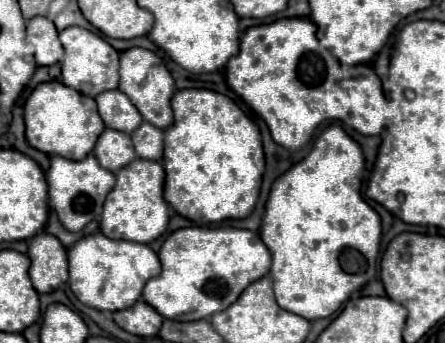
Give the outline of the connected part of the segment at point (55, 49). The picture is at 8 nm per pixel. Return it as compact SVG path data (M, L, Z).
M35 16L29 21L25 20L25 42L35 58L37 68L51 66L63 60L63 46L59 42L59 32L53 20L45 16Z

